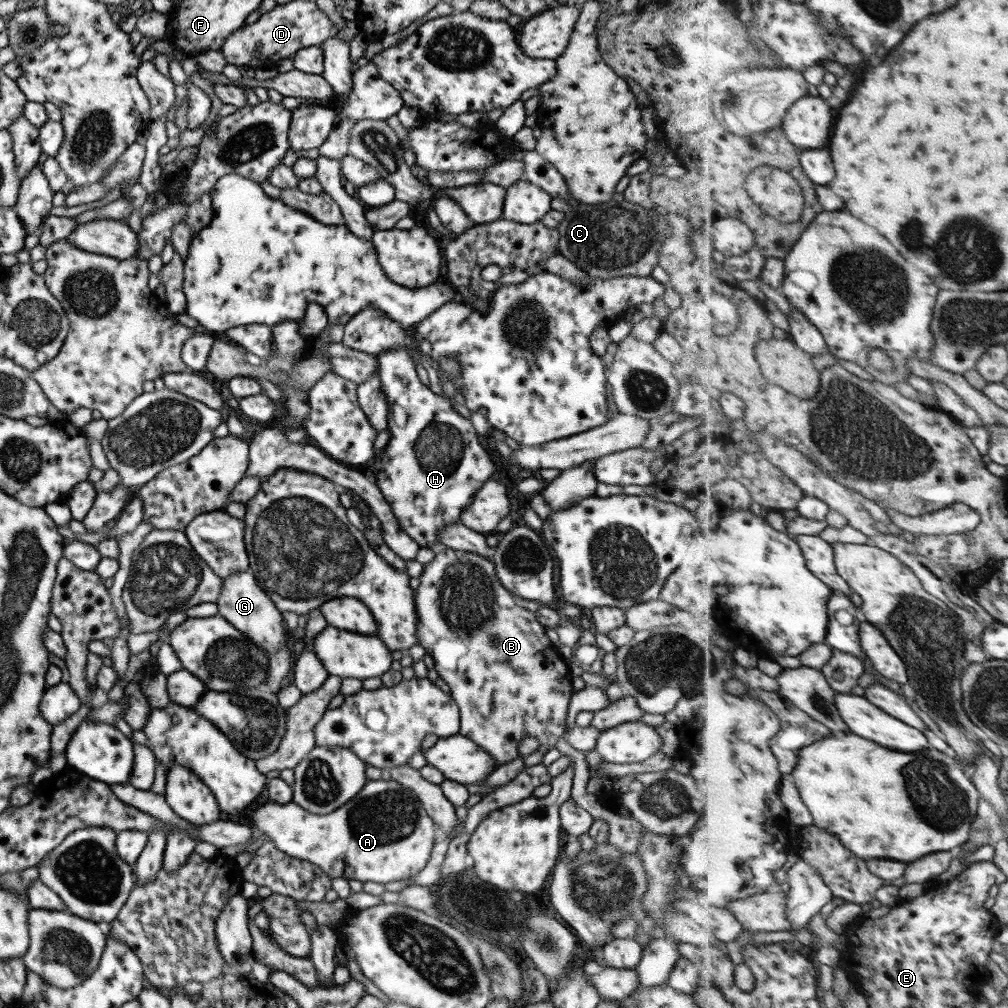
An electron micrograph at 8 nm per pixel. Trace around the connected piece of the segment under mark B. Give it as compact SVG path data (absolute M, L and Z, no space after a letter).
M445 548L443 552L433 555L431 561L422 564L422 571L418 577L419 585L414 590L415 614L417 614L417 623L415 623L415 636L419 638L418 644L425 648L425 652L432 657L434 669L438 677L449 687L449 694L458 706L459 732L461 736L467 737L472 744L481 748L494 761L494 769L502 764L508 763L519 757L518 746L519 741L528 736L533 736L539 741L539 748L531 748L531 750L521 756L523 758L524 767L534 766L542 762L543 756L547 750L554 748L559 737L565 732L567 726L566 714L567 704L569 704L570 696L573 691L571 689L572 675L569 673L568 665L559 654L558 647L553 646L547 638L545 627L539 624L533 615L533 612L526 610L521 606L517 606L517 599L506 589L497 579L494 564L489 558L482 557L473 552L465 552L461 550L452 550Z

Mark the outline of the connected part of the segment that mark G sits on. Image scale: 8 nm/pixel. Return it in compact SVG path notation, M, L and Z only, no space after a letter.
M231 572L229 576L221 578L219 596L215 600L217 614L221 615L233 628L242 632L253 644L257 644L269 657L279 650L279 646L285 643L284 621L281 613L273 604L273 601L259 588L253 573Z

